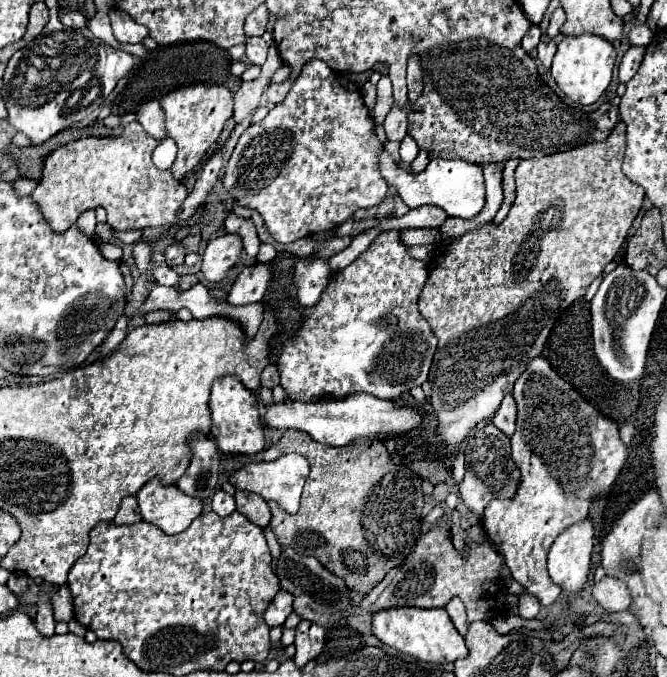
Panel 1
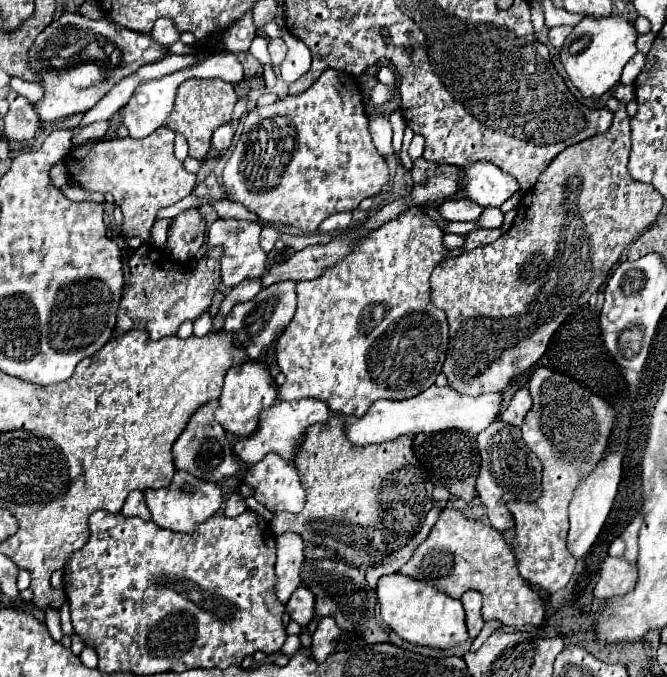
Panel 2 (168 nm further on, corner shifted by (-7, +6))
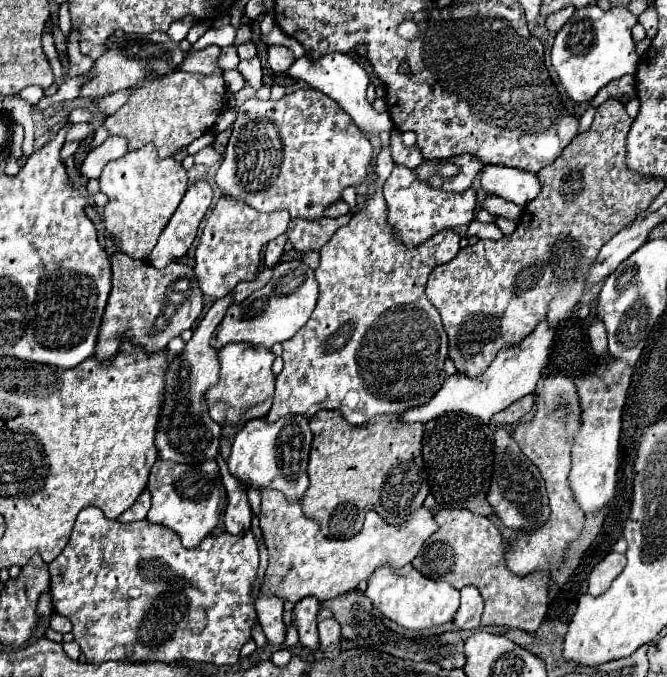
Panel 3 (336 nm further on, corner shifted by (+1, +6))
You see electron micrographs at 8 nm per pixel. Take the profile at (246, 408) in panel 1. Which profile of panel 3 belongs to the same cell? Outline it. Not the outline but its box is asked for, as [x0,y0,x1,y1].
[206,344,274,426]

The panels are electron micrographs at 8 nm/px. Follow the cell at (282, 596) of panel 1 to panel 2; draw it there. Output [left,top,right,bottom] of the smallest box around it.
[284,586,314,626]

